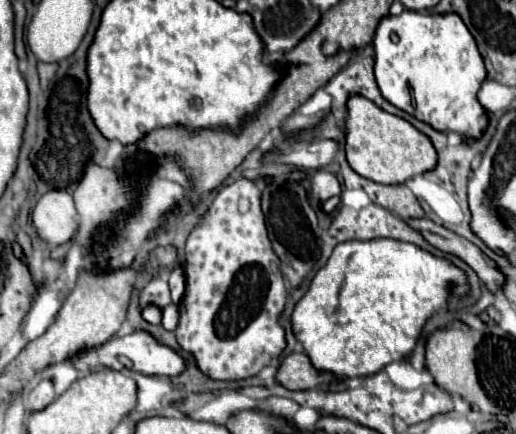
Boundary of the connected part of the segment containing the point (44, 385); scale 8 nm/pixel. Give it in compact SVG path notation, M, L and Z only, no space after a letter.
M42 380L34 390L26 394L26 414L44 410L48 404L52 404L56 398L54 392L54 382L52 380Z

